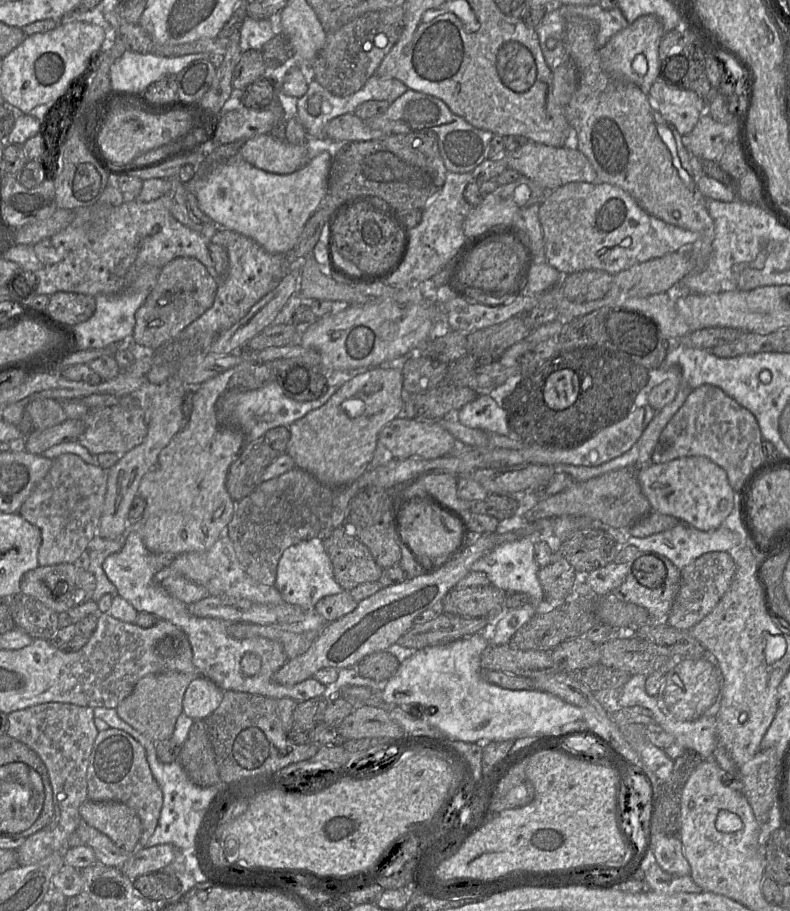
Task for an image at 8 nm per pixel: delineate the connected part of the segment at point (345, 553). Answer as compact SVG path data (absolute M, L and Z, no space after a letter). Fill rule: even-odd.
M346 523L333 530L323 545L332 563L334 579L344 591L379 580L383 568Z

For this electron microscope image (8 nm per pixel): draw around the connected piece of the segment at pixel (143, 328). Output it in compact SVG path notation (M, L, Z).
M177 258L160 270L155 286L135 313L132 341L148 348L161 348L208 310L218 290L215 279L196 259Z

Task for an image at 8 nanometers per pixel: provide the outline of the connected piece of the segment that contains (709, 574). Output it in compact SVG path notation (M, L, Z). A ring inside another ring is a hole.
M709 552L681 569L681 580L671 611L665 622L678 630L688 631L718 604L728 590L735 572L732 557L727 552Z

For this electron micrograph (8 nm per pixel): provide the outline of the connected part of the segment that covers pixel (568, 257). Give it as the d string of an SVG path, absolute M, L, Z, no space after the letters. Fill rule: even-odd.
M571 182L549 191L539 206L545 261L563 276L585 270L600 270L613 276L636 264L691 246L698 234L668 224L641 209L621 188L607 183Z

